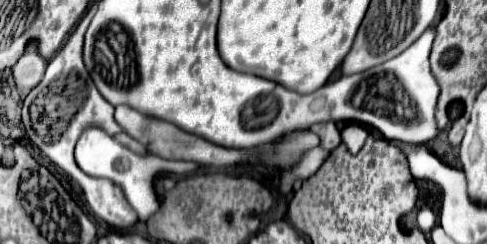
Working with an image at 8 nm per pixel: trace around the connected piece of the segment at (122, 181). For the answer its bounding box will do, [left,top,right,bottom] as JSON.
[75,126,199,220]

